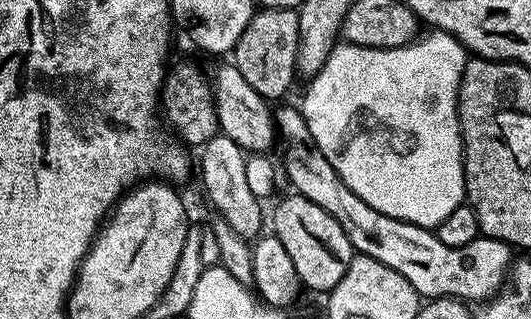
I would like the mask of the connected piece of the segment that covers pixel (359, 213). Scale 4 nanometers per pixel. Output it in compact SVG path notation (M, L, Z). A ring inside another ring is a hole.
M275 107L273 113L280 148L282 144L280 168L283 173L286 171L294 187L291 189L297 195L308 198L308 202L316 202L320 210L328 210L328 214L340 222L340 230L348 234L348 242L352 242L357 255L384 262L388 270L396 270L400 278L408 278L419 297L426 300L453 296L463 302L485 302L493 300L503 291L507 283L506 271L512 268L511 245L479 234L472 242L468 242L468 246L444 246L437 231L421 228L400 218L388 218L388 214L372 210L372 206L368 206L364 198L356 198L356 194L344 186L340 174L332 170L332 162L328 162L328 158L324 158L324 150L316 146L316 138L312 138L312 130L308 130L308 122L297 107Z

